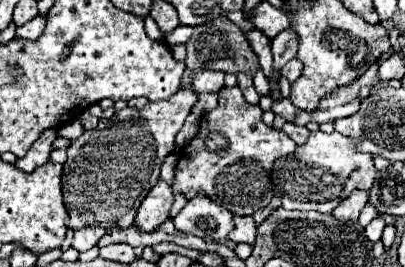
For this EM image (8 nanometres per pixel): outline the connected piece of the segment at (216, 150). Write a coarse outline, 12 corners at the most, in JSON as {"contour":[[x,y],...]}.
{"contour":[[238,87],[180,151],[172,189],[234,215],[274,197],[296,143]]}

